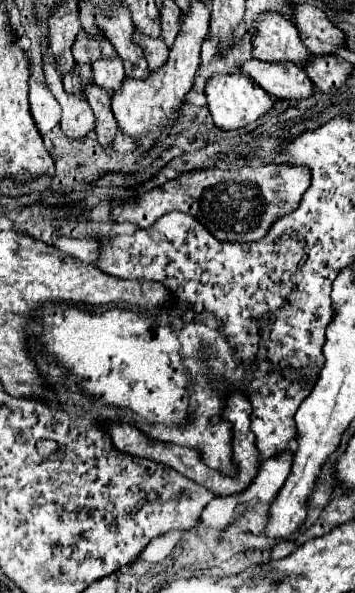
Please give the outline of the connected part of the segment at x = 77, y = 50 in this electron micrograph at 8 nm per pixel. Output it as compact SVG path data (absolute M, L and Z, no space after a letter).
M83 31L77 35L75 45L72 47L72 54L75 57L75 63L83 65L83 63L93 63L97 59L103 57L101 47L111 47L111 42L107 39L91 39L87 37Z

